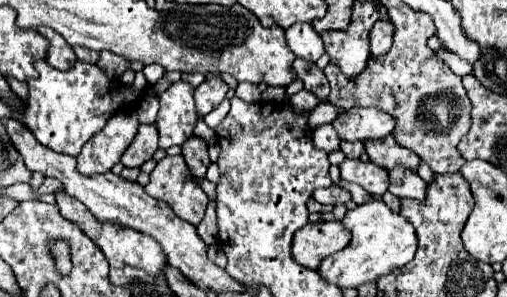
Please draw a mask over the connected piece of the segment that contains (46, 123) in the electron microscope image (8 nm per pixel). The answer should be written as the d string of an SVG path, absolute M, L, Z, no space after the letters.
M46 61L36 63L38 79L28 79L30 97L26 101L26 113L22 117L22 123L34 133L34 137L50 147L56 153L66 155L78 155L82 145L98 133L106 121L122 109L128 109L152 93L162 93L170 85L166 79L160 79L156 85L148 85L142 93L134 93L132 87L126 87L122 83L116 83L116 97L114 97L114 81L106 79L106 75L92 63L76 61L76 65L70 71L58 71L50 67Z

